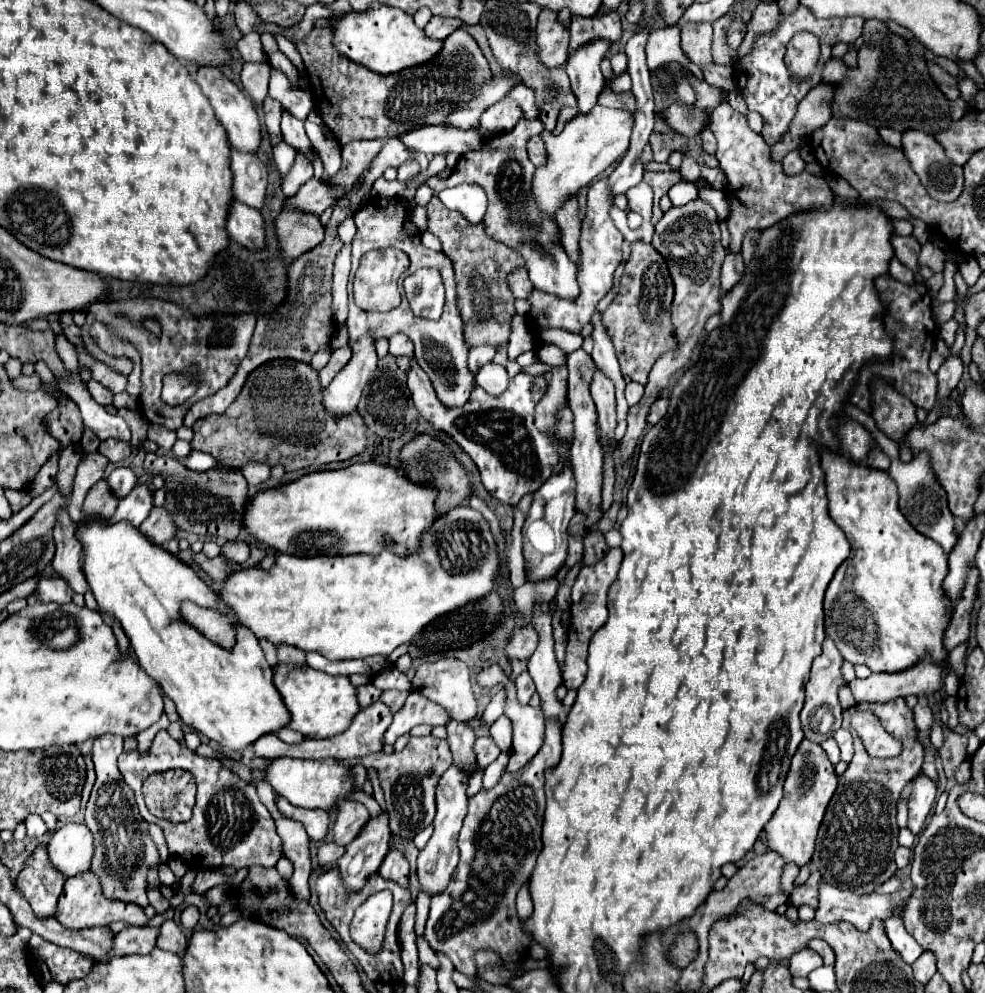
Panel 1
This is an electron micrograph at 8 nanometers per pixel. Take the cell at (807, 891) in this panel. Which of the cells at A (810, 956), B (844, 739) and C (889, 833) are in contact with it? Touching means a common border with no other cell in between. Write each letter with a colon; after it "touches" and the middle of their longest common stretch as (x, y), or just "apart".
A: apart
B: apart
C: touches (820, 874)

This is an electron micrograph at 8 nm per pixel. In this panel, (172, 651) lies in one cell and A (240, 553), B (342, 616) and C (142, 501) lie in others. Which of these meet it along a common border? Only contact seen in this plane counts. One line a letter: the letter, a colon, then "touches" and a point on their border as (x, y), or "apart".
A: apart
B: touches (218, 609)
C: touches (121, 521)

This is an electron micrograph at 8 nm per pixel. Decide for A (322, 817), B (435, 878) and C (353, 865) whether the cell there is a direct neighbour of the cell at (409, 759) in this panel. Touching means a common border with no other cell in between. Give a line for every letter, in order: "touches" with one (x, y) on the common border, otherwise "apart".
A: apart
B: touches (434, 793)
C: touches (388, 823)

